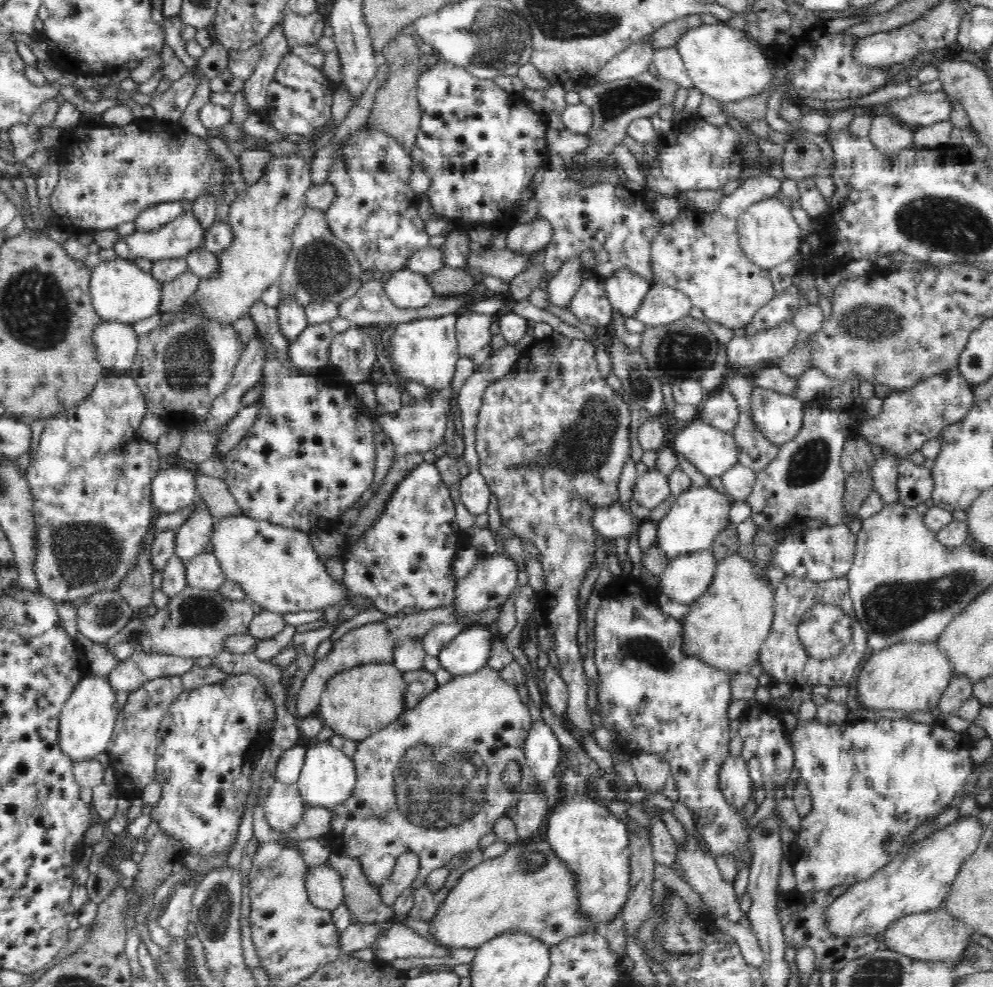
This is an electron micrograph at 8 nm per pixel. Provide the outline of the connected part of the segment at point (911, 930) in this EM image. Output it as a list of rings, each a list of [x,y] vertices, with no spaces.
[[[942,908],[929,913],[920,913],[917,916],[898,921],[889,932],[883,934],[885,944],[890,951],[900,954],[914,962],[932,966],[947,966],[947,969],[956,970],[962,966],[969,957],[969,950],[972,946],[972,936],[970,928],[956,921],[948,913],[944,913]]]

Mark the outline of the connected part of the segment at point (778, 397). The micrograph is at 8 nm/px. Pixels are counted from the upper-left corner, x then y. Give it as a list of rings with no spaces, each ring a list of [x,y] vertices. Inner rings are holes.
[[[755,384],[748,395],[746,417],[762,440],[780,450],[797,438],[805,417],[802,401]]]

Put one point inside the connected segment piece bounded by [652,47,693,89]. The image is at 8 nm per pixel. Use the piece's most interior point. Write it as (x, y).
(668, 61)

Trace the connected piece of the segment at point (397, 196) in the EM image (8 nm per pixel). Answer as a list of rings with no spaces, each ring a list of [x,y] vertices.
[[[368,126],[355,135],[333,166],[332,183],[339,195],[325,213],[334,234],[349,243],[364,271],[394,272],[413,252],[431,246],[431,236],[418,217],[418,198],[408,188],[412,157]]]

